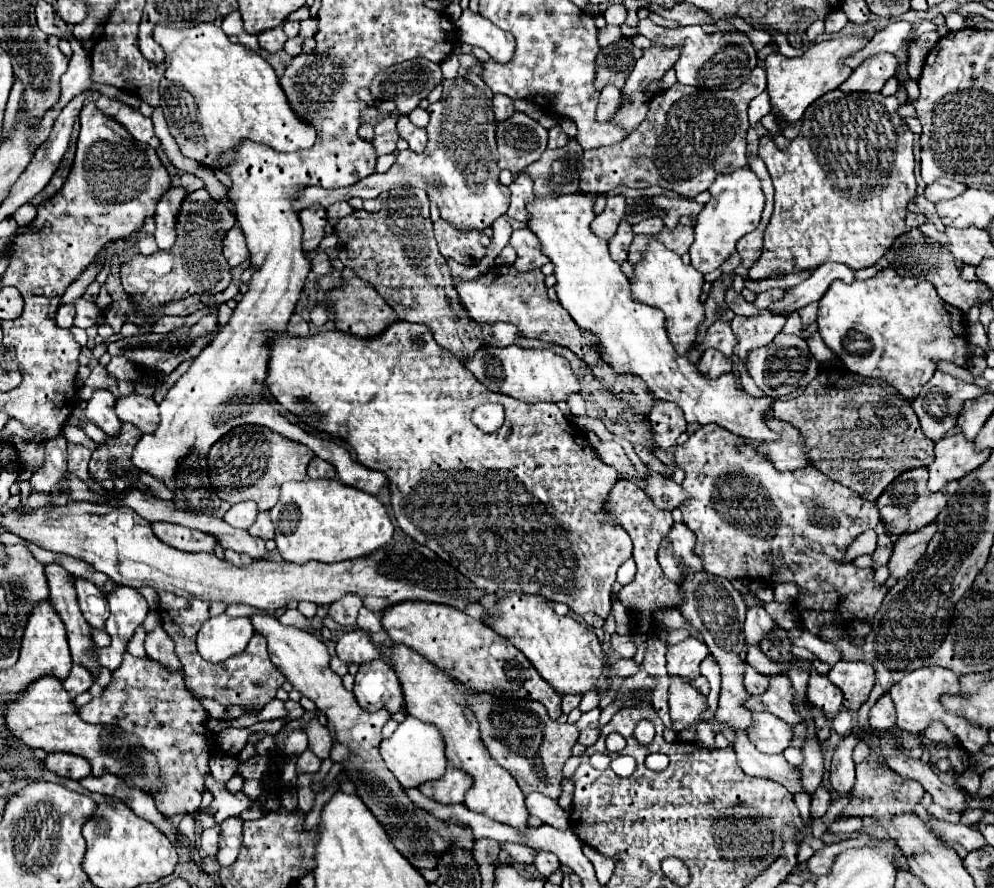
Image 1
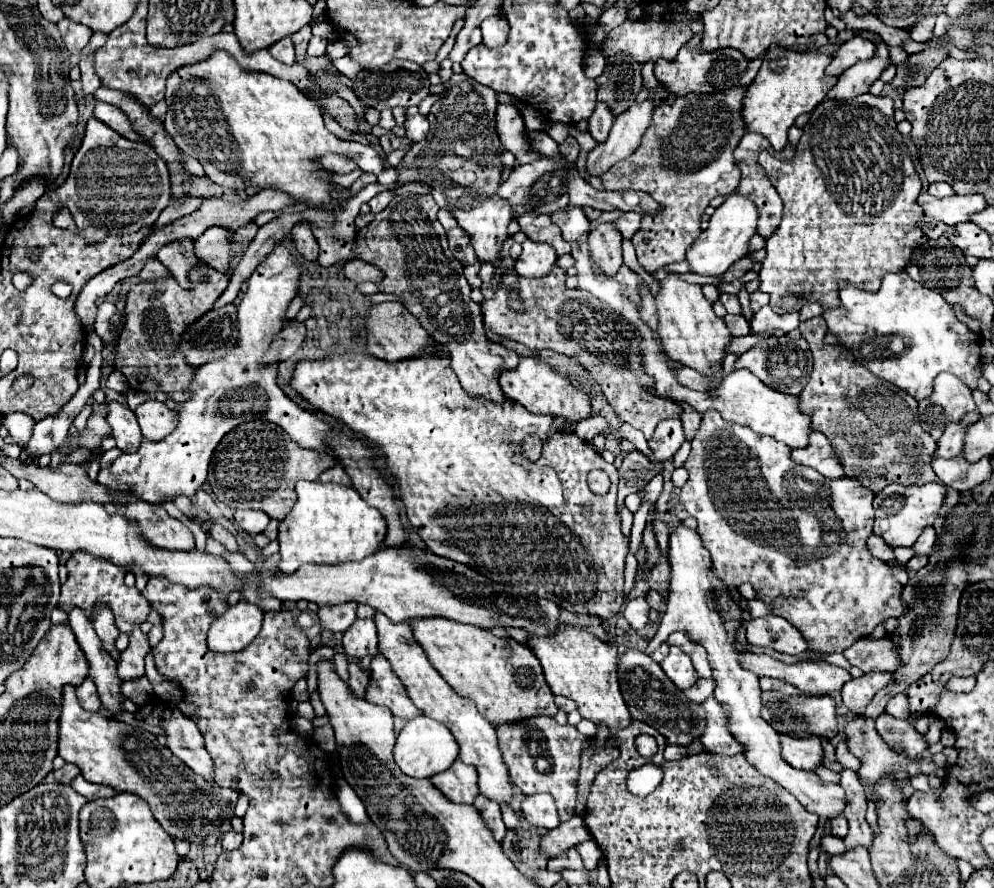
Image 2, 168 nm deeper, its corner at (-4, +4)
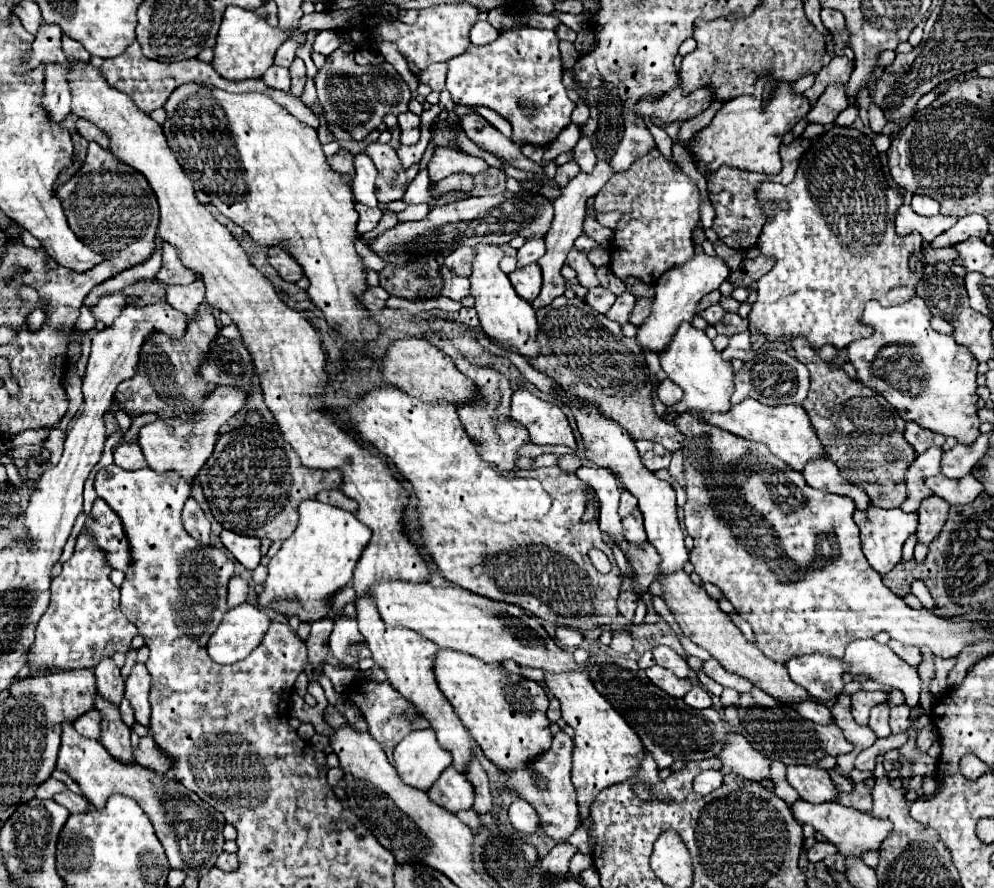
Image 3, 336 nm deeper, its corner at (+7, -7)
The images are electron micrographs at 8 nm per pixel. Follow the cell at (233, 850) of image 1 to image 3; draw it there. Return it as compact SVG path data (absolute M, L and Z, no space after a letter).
M222 852L222 854L218 856L218 862L216 862L216 866L218 866L220 870L226 870L226 872L230 872L230 870L234 870L234 868L238 866L238 858L236 858L236 854Z

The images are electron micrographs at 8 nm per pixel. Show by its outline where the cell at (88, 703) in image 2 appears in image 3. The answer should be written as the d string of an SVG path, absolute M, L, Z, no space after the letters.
M88 710L84 712L80 718L74 720L74 728L82 734L82 736L94 736L98 738L98 724L100 724L100 716L98 710Z

